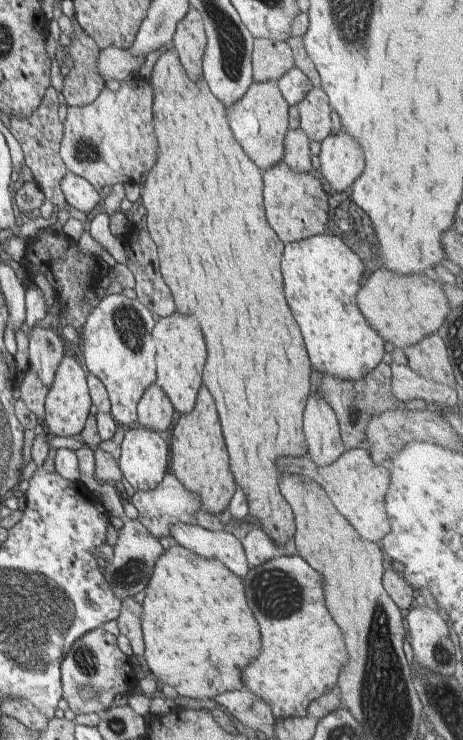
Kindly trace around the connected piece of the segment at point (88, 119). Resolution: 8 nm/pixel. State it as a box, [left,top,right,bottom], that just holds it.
[59,78,158,193]

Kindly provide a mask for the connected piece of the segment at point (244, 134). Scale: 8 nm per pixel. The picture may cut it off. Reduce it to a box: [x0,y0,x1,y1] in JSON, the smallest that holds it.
[226,81,289,171]

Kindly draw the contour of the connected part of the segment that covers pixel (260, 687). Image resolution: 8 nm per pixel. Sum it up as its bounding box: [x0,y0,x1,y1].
[241,554,346,720]

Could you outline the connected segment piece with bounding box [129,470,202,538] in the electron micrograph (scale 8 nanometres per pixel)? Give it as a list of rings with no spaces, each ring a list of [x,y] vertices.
[[[168,470],[161,484],[150,491],[136,491],[136,494],[129,499],[138,510],[138,521],[146,528],[146,531],[155,538],[169,535],[169,527],[178,522],[197,525],[194,519],[194,512],[202,508],[201,501],[197,495],[183,488],[183,485],[176,479],[176,476]]]

